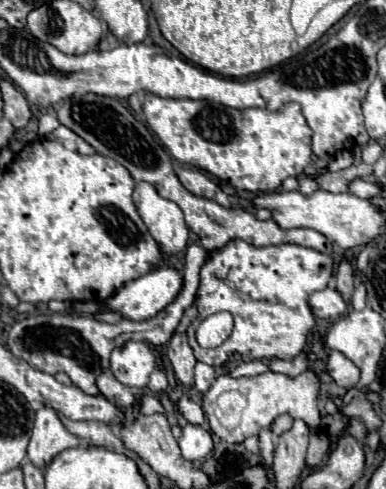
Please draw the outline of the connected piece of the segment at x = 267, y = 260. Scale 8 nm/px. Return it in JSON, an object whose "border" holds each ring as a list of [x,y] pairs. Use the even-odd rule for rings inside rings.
{"border":[[[231,239],[221,249],[211,251],[203,265],[203,283],[199,285],[195,301],[195,305],[199,307],[199,317],[187,329],[187,339],[195,353],[195,359],[211,367],[221,367],[231,361],[233,353],[239,353],[249,359],[297,357],[305,349],[307,335],[315,325],[307,299],[311,291],[315,293],[325,289],[331,275],[333,259],[301,245],[253,247],[243,239]],[[239,295],[245,295],[249,299],[239,299]],[[253,299],[267,303],[259,303]],[[217,311],[229,311],[233,315],[233,333],[229,335],[229,341],[225,341],[221,347],[203,349],[195,341],[195,329],[205,317]],[[231,343],[235,343],[235,351]]]}

